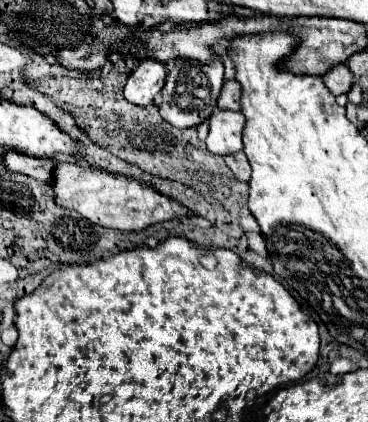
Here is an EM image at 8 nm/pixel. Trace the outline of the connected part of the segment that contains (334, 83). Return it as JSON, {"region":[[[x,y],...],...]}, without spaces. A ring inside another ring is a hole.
{"region":[[[344,63],[340,65],[334,65],[328,73],[322,75],[324,79],[324,85],[334,93],[334,95],[340,95],[340,93],[348,93],[350,87],[352,87],[352,75],[348,71],[348,67]]]}

